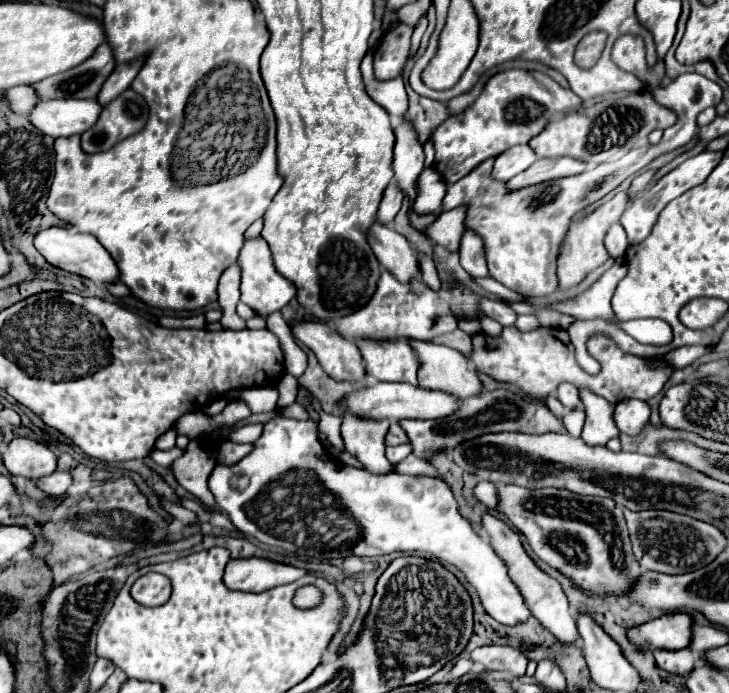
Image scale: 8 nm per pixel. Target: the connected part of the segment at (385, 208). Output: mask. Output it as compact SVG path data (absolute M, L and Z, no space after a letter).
M389 184L387 190L385 190L385 194L383 194L383 200L379 204L379 210L377 210L377 222L381 222L381 224L393 222L395 214L401 208L403 196L405 196L405 192L401 188L397 188L395 184Z

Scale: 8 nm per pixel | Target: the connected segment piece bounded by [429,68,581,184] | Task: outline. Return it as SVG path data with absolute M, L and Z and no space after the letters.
M523 68L499 72L487 82L481 96L469 108L451 116L431 134L429 140L435 146L433 168L447 184L453 184L467 176L477 164L481 164L481 160L499 156L511 146L527 144L547 126L553 114L567 112L571 106L581 106L581 98L545 74L539 74L537 80L535 72Z

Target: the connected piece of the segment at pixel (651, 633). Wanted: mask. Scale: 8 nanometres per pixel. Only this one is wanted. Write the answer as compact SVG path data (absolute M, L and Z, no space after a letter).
M687 612L663 614L639 628L629 630L629 638L637 646L657 646L657 648L687 648L691 644L693 616Z

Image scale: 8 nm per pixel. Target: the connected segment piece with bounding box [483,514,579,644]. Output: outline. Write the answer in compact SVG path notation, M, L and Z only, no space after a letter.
M485 514L483 516L483 528L485 532L489 534L491 538L491 544L493 548L499 552L499 556L509 564L509 576L513 576L513 582L521 588L521 594L525 596L525 602L529 604L531 608L531 614L541 620L541 624L545 624L545 628L549 628L549 632L553 632L557 636L557 640L561 642L569 642L569 644L575 644L579 640L577 636L577 624L573 620L573 614L569 612L569 604L567 604L567 596L565 592L561 590L561 584L551 578L549 574L545 574L531 558L529 554L525 552L521 540L519 540L519 534L513 532L503 520L499 520L497 516L491 516L491 514Z

